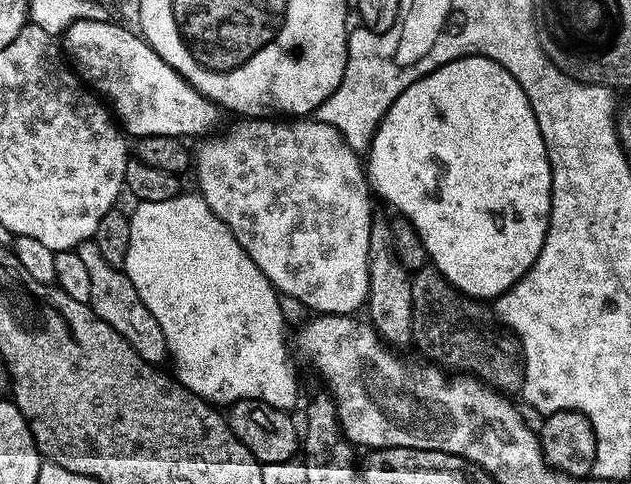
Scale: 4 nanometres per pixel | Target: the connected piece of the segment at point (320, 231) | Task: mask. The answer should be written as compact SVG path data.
M240 119L237 125L232 125L228 133L221 137L217 135L209 136L201 140L197 149L194 149L194 173L196 169L196 181L200 196L206 199L210 211L230 227L234 239L242 243L242 251L258 263L258 271L270 279L270 283L275 287L276 292L285 298L293 297L296 301L301 301L311 312L316 315L352 315L357 311L363 310L368 299L368 288L370 287L370 271L368 270L368 252L370 251L370 227L374 210L374 193L370 188L365 162L361 154L356 153L342 139L342 135L334 127L315 119Z

